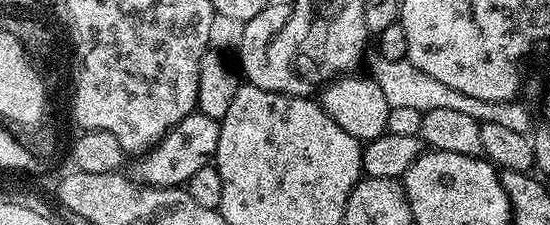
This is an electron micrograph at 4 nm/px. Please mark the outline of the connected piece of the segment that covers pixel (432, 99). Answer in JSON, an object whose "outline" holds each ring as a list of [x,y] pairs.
{"outline":[[[374,52],[367,57],[366,62],[368,66],[370,64],[369,75],[374,79],[374,82],[378,83],[380,92],[383,93],[384,100],[387,100],[390,108],[413,108],[422,113],[437,108],[445,108],[454,112],[467,113],[468,116],[476,119],[479,124],[494,123],[503,125],[504,128],[511,129],[512,132],[523,136],[529,135],[533,131],[532,116],[520,105],[519,101],[494,102],[466,96],[462,92],[456,92],[454,88],[442,84],[435,77],[428,76],[426,72],[421,72],[420,68],[416,68],[407,59],[400,61],[387,60],[382,54]]]}

